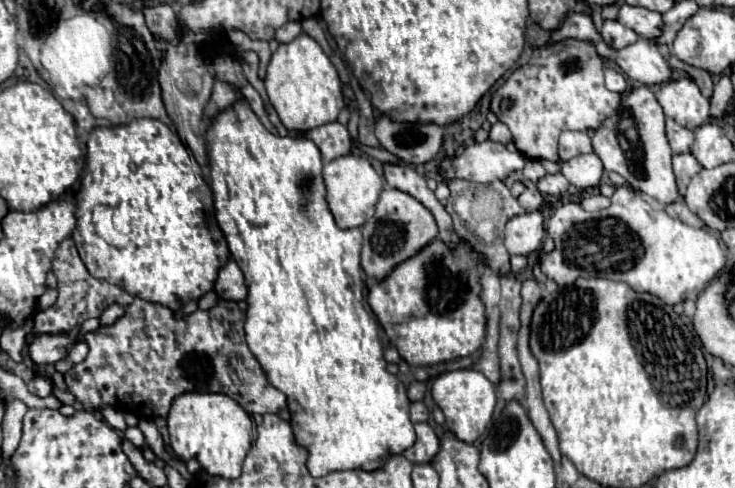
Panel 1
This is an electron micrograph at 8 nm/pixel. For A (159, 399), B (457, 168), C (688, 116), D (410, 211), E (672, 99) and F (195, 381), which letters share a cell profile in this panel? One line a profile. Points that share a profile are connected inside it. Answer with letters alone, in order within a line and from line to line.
A F
B
C E
D

